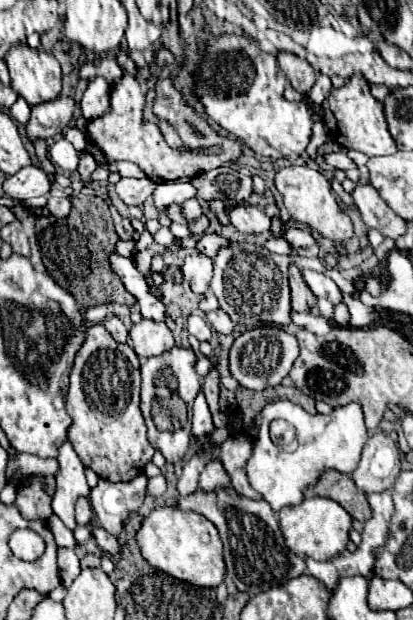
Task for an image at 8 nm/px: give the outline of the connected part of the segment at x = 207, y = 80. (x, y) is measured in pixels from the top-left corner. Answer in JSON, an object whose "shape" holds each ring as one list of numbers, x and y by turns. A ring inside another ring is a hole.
{"shape":[[236,34,212,38,208,42,202,66,196,74,196,88,202,104,206,106,206,114,212,120,216,120,224,130,234,134,238,140,246,142,258,156,272,160,276,158,296,160,310,142,312,118,304,102,288,102,282,98,282,92,286,88,286,76,274,64,276,64,276,56,260,50,260,44,256,40]]}

